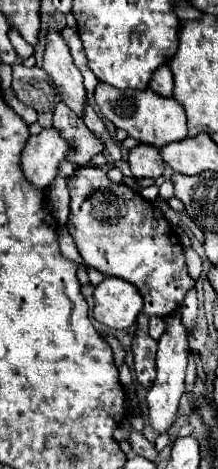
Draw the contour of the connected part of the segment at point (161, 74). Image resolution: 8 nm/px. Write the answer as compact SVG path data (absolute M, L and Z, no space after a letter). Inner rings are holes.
M168 65L158 67L154 77L152 77L152 81L150 81L150 87L162 97L170 97L172 95L172 85L174 85L172 83L172 73L170 73Z

